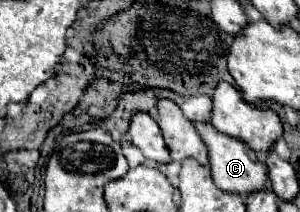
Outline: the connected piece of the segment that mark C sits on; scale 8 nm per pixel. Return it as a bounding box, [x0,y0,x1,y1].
[194,121,266,195]

